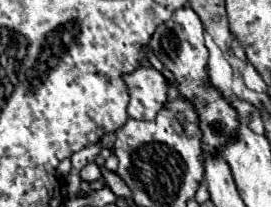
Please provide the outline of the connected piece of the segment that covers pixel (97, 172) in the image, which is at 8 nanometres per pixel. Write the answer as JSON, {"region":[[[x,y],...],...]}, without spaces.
{"region":[[[91,161],[91,163],[87,163],[83,169],[81,169],[81,179],[85,179],[85,181],[97,181],[97,179],[101,179],[101,169],[99,169],[99,165],[95,163],[95,161]]]}

